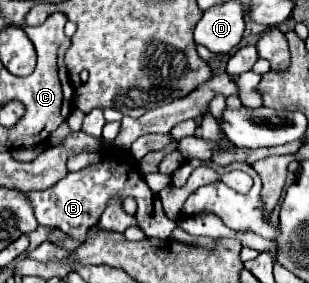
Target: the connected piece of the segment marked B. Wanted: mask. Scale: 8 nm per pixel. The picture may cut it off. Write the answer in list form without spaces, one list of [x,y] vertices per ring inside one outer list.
[[[108,148],[108,150],[102,150],[100,154],[102,154],[102,160],[98,164],[86,166],[78,172],[68,172],[52,188],[30,194],[30,202],[32,202],[38,224],[60,228],[62,232],[70,234],[72,238],[84,240],[86,230],[100,220],[102,212],[106,210],[106,206],[112,198],[124,200],[124,198],[132,196],[132,198],[136,198],[136,204],[138,204],[136,218],[150,218],[150,226],[144,226],[144,228],[150,228],[150,230],[144,230],[146,236],[162,238],[162,240],[170,238],[170,232],[176,228],[176,222],[170,222],[166,218],[158,194],[154,194],[148,188],[148,184],[144,182],[142,174],[136,170],[136,166],[128,158],[128,154],[124,154],[122,148],[118,148],[116,152]]]

